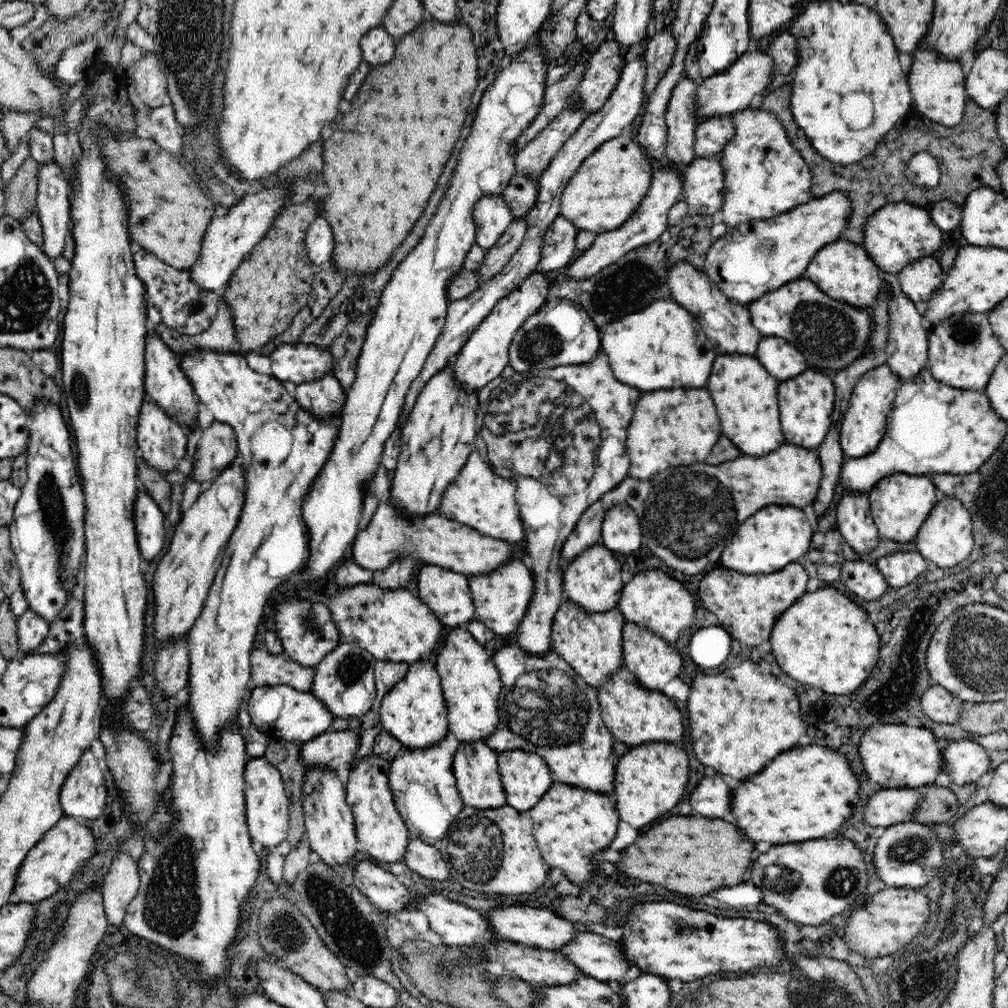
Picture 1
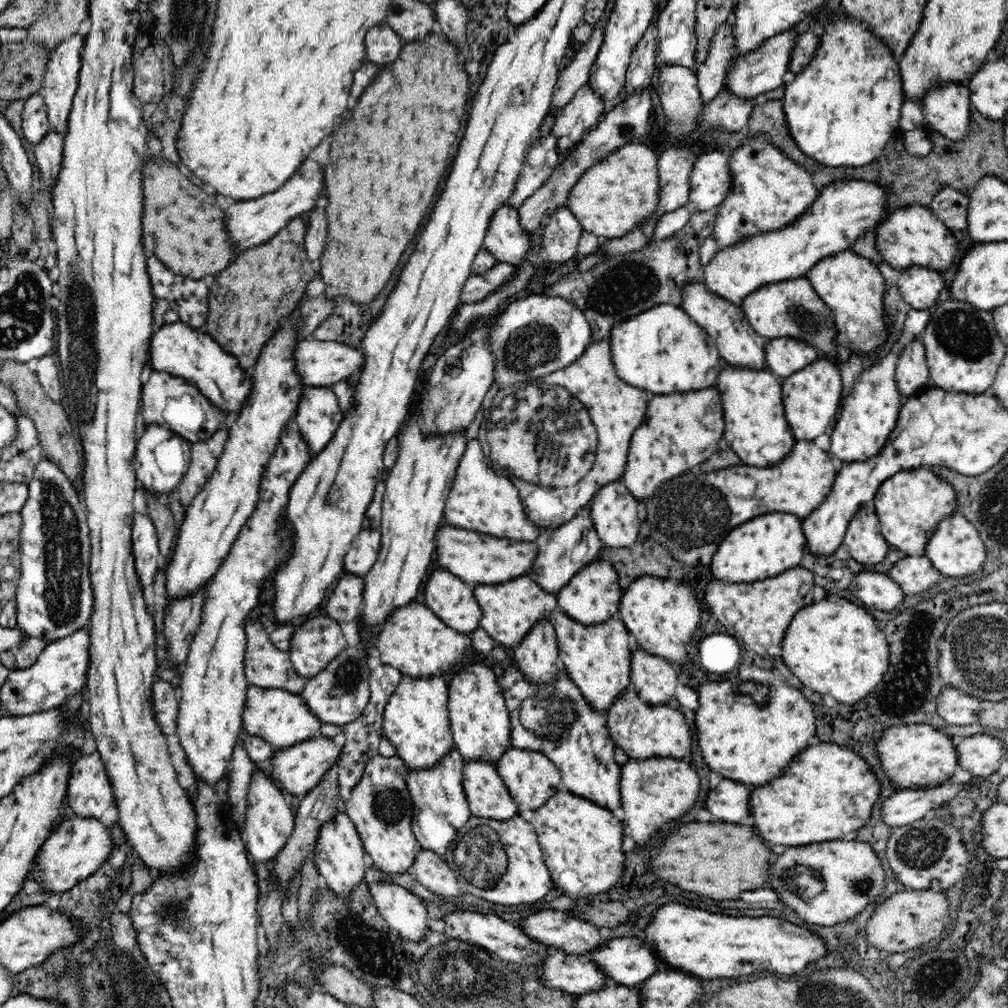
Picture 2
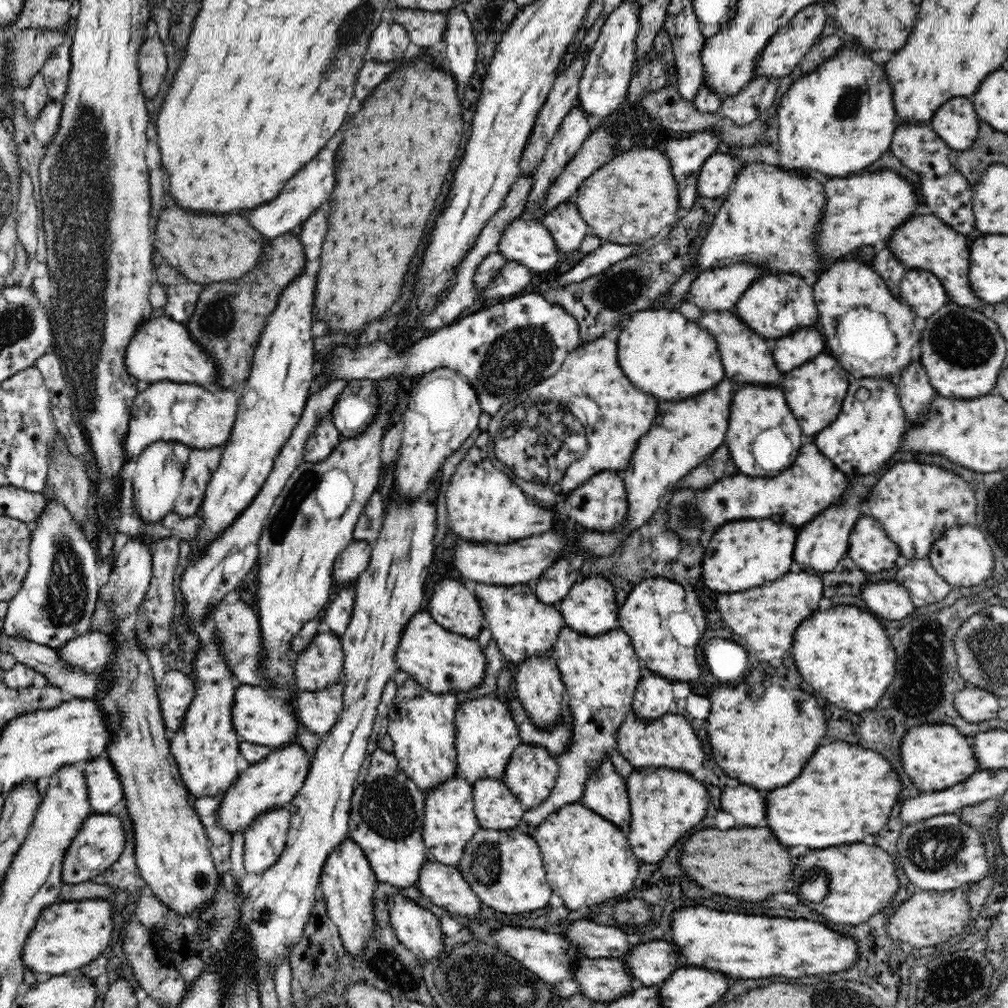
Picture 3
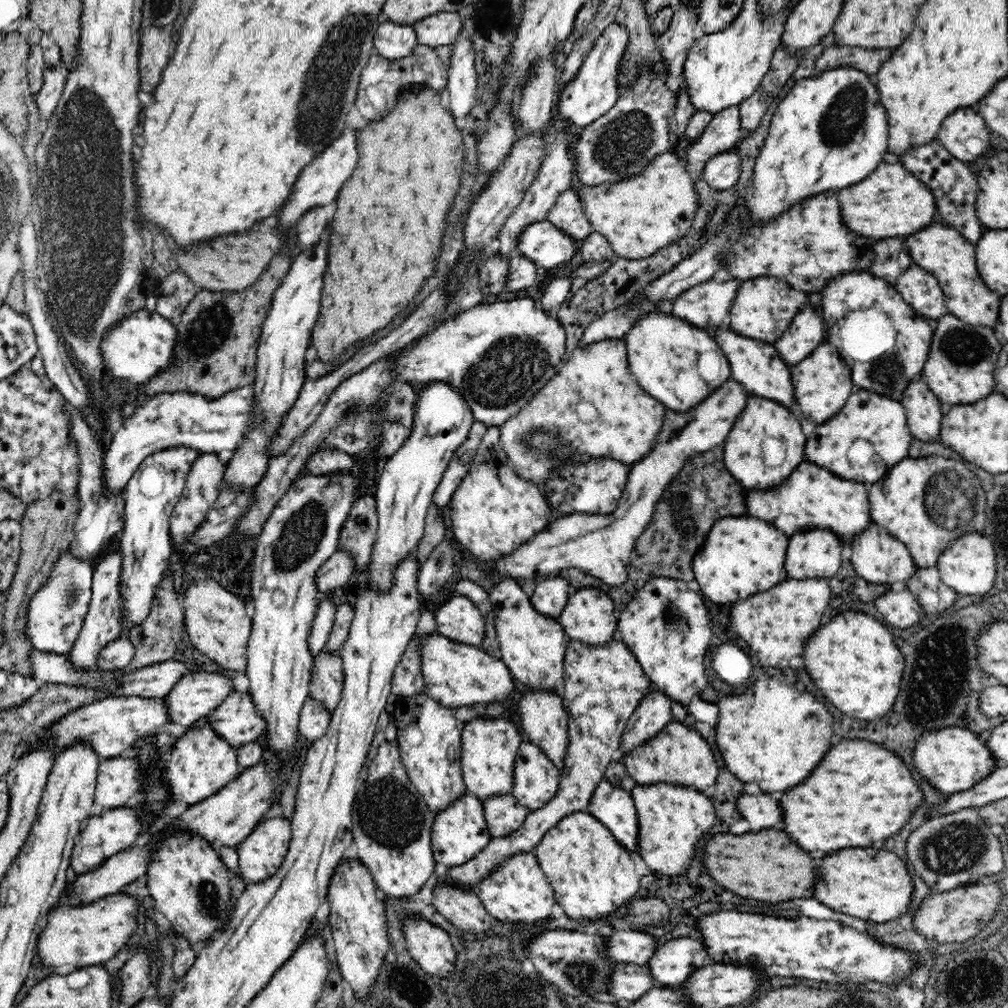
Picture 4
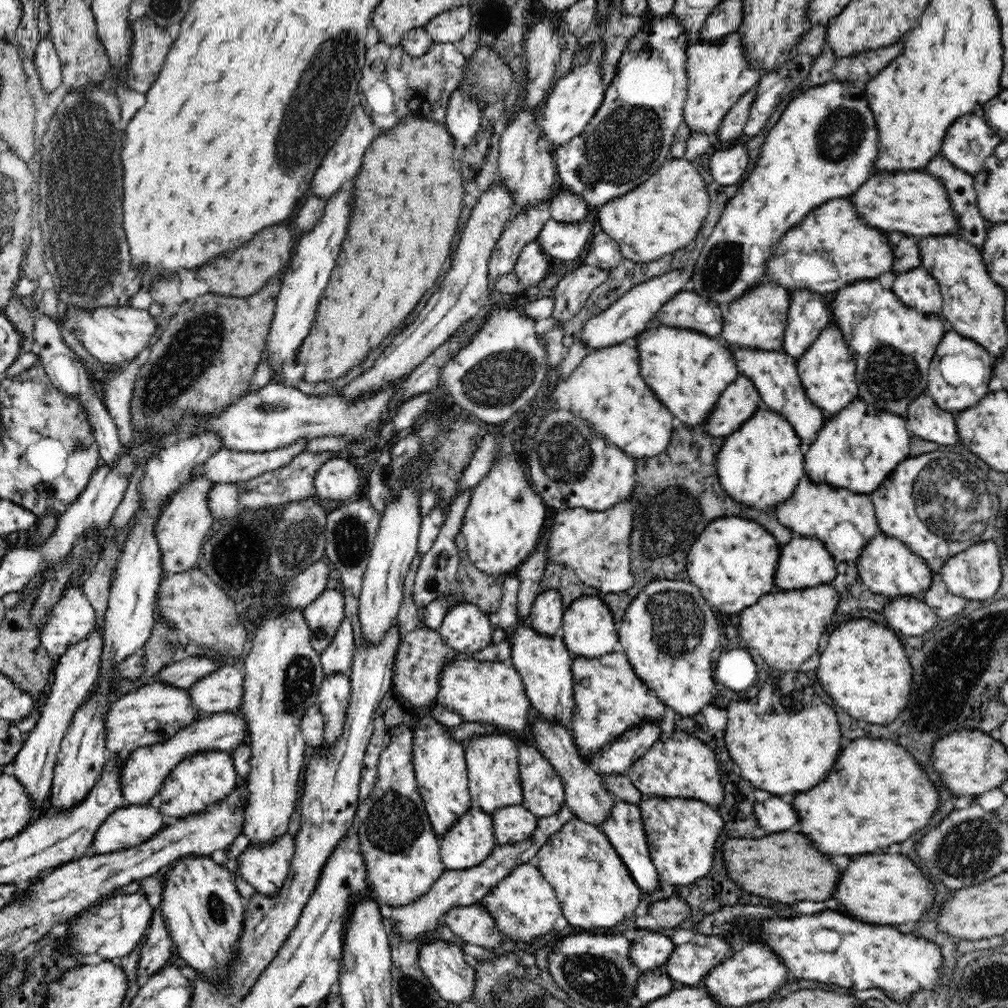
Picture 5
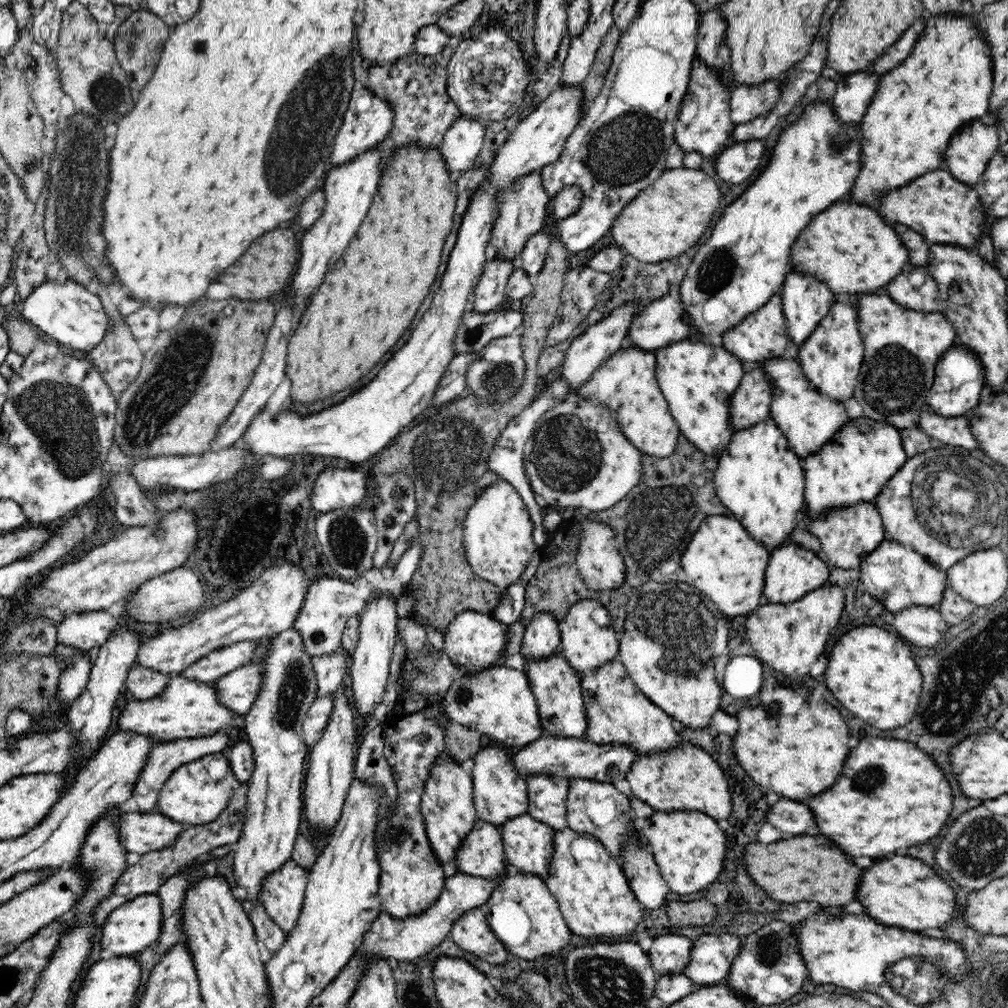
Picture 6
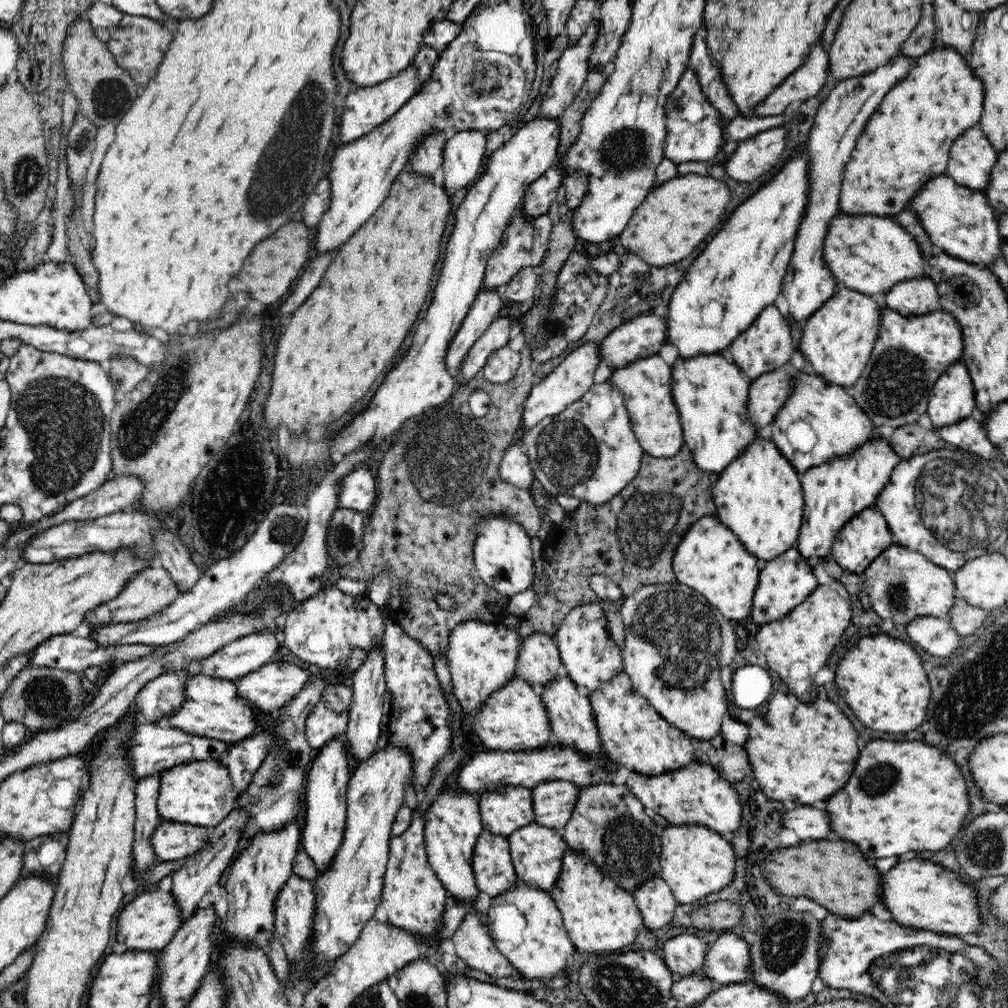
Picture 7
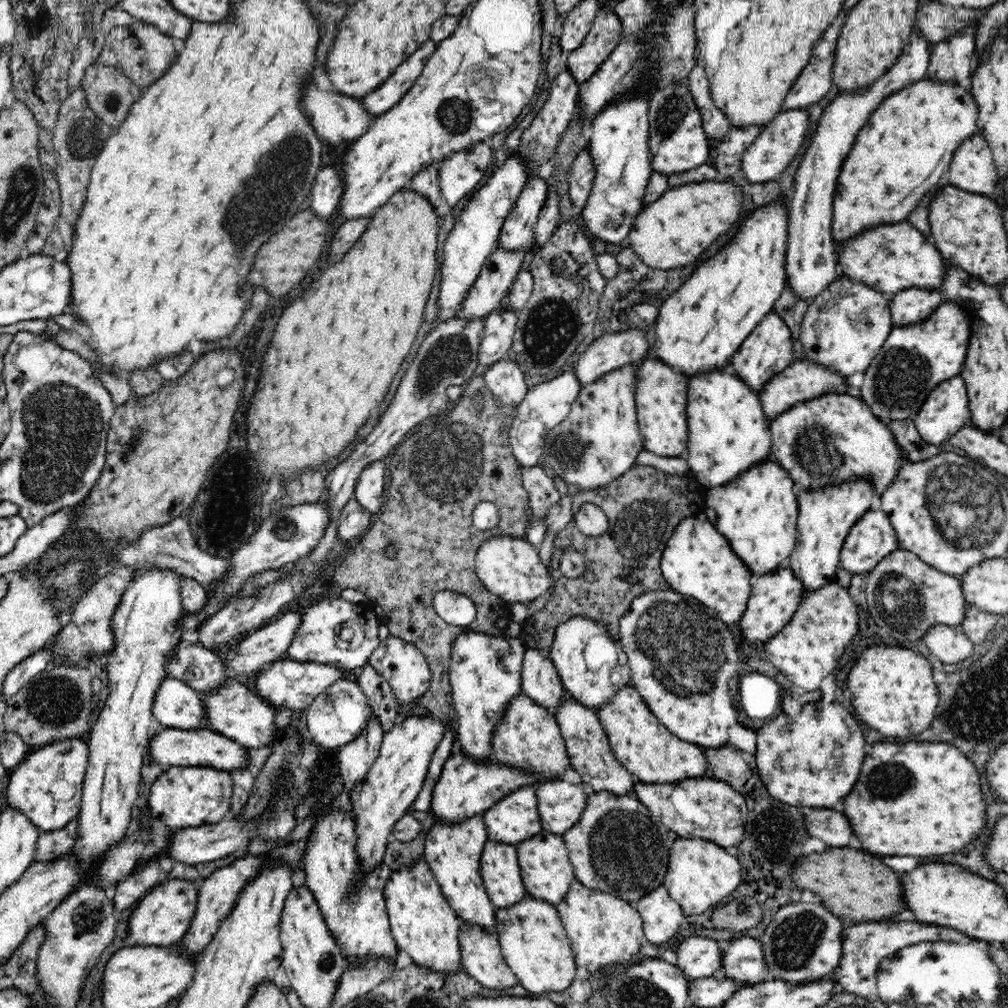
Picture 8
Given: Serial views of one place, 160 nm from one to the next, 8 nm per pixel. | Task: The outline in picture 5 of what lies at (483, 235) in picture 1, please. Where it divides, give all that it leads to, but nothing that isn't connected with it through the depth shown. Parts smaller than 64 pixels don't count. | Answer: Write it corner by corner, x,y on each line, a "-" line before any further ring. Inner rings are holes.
596,220
582,222
560,223
549,221
544,224
536,241
550,257
559,260
574,260
588,246
593,238

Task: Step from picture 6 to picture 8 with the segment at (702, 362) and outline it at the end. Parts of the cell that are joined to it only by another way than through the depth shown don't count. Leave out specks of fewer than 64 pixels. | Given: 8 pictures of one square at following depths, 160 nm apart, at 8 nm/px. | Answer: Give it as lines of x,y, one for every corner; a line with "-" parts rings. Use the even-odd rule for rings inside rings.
729,368
688,376
686,398
688,442
685,453
690,472
706,488
716,488
771,458
771,421
766,418
758,393

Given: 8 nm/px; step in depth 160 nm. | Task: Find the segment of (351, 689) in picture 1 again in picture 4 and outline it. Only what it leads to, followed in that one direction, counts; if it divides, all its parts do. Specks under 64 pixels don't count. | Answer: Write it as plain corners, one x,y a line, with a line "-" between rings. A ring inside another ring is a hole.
308,698
299,716
300,734
311,742
318,740
327,733
331,714
320,701

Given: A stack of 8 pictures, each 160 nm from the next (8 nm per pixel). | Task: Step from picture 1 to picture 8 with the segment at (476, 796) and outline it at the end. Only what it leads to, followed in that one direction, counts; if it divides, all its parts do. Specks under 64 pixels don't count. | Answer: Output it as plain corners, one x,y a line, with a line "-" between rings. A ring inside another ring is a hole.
540,830
536,836
516,846
521,877
529,895
548,904
560,904
574,881
574,867
562,835

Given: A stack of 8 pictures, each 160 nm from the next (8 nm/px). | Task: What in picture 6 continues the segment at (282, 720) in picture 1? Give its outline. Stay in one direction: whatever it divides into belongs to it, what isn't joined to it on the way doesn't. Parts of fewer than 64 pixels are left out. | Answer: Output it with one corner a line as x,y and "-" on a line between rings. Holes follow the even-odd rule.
223,730
204,736
202,738
182,738
174,741
162,742
154,746
148,754
145,768
142,770
139,780
134,784
132,797
136,801
139,812
152,813
156,811
156,804
166,780
172,775
174,770
182,767
184,764
198,760
206,755
224,752
227,748
228,735

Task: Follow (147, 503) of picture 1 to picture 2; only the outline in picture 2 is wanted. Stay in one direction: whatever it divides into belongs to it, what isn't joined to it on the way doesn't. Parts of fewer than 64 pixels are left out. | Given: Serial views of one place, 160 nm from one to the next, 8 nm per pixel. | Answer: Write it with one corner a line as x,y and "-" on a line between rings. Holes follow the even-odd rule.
133,514
131,547
142,588
154,582
161,563
158,535
149,515

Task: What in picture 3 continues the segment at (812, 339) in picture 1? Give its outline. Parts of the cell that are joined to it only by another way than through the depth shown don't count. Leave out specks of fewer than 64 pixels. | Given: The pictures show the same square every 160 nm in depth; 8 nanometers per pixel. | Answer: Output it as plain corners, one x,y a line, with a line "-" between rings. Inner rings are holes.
766,274
755,280
736,303
734,312
752,331
772,342
798,329
816,326
818,309
811,283
792,274

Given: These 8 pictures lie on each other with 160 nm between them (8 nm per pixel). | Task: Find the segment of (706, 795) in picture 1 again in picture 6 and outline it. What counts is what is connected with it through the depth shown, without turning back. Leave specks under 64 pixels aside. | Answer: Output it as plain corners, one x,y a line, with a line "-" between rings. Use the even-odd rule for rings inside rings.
780,800
774,804
766,818
774,828
788,834
808,834
808,830
812,830
816,836
820,834
810,810
804,804
796,804
792,800

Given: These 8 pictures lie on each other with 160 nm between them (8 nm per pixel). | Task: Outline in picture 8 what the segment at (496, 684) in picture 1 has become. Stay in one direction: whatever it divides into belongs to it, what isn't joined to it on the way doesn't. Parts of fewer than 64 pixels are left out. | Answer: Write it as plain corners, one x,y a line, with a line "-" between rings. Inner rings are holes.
524,785
483,814
489,840
518,846
543,830
537,809
536,786

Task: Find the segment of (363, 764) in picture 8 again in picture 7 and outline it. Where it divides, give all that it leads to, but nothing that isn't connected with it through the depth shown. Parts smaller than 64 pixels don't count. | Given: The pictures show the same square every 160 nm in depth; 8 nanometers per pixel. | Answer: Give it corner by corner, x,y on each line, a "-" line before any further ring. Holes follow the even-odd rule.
381,641
372,651
368,652
365,664
358,671
354,671
352,677
353,704
350,708
345,735
347,736
347,752
350,752
357,763
362,763
375,754
374,751
384,728
382,716
388,688
384,678
382,644
384,643

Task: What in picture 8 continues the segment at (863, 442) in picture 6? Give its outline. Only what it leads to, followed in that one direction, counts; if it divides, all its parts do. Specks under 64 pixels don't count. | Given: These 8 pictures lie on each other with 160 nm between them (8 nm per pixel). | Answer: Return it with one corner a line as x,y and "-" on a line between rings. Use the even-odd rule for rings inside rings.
848,478
846,482
824,486
814,490
806,490
801,484
794,485
799,504
797,516
797,536
794,550
788,558
787,565
794,576
801,580
805,597
814,590
834,583
836,572
840,566
840,552
850,528
872,508
874,498
873,484
865,478

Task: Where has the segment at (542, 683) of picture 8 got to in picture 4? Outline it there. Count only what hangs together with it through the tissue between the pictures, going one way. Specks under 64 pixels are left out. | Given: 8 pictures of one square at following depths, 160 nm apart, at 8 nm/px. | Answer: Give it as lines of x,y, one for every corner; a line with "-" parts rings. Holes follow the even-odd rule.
553,574
538,580
530,600
540,614
559,620
570,593
568,581

